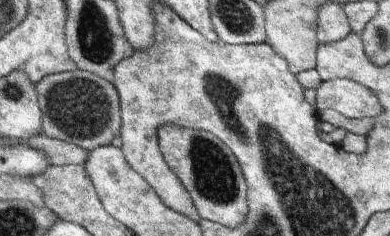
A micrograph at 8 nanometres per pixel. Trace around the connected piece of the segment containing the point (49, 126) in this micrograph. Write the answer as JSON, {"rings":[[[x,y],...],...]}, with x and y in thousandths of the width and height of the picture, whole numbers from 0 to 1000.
{"rings":[[[215,297],[121,318],[115,335],[90,360],[97,445],[105,470],[108,568],[146,597],[182,606],[221,640],[238,640],[249,623],[285,614],[295,581],[310,564],[313,504],[308,487],[308,424],[303,390],[287,352],[236,318]]]}

